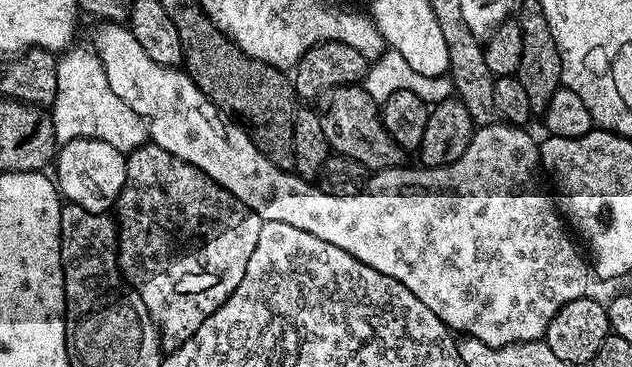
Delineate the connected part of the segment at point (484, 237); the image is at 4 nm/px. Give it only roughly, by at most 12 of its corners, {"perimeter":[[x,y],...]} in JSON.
{"perimeter":[[124,23],[91,46],[151,142],[453,332],[543,340],[585,298],[523,126],[334,197]]}

